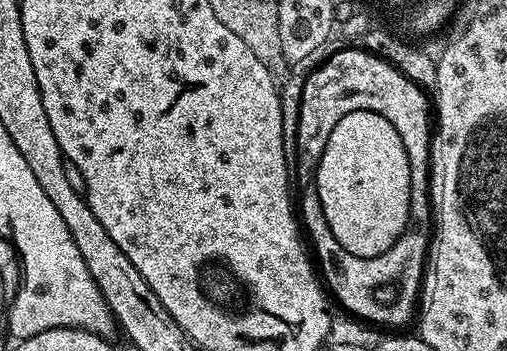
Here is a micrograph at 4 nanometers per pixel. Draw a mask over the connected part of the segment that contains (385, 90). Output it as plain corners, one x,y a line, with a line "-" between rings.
358,46
344,47
346,48
334,53
314,69
302,86
296,122
294,176
297,183
299,180
299,185
305,186
313,181
324,147
328,144
332,130
336,128
336,122
356,110
387,118
404,143
411,175
427,175
430,171
432,139
432,114
431,111
430,114
428,112
427,93
385,59

